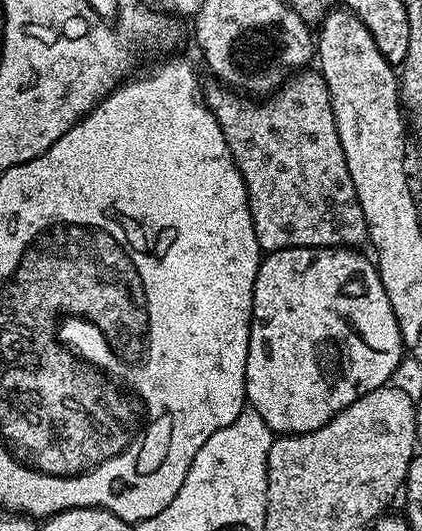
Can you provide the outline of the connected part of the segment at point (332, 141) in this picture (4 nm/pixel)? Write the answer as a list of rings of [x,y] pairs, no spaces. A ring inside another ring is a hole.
[[[305,68],[294,73],[280,90],[264,100],[250,100],[238,91],[224,85],[206,85],[203,90],[205,106],[213,113],[215,120],[219,120],[219,128],[223,128],[223,140],[227,140],[227,148],[231,148],[231,156],[239,168],[245,181],[247,196],[249,197],[249,211],[255,228],[255,236],[259,240],[262,251],[272,252],[291,248],[292,246],[343,246],[346,248],[360,247],[360,242],[366,241],[369,229],[363,216],[363,208],[357,199],[355,184],[351,184],[351,172],[347,172],[347,160],[343,156],[343,144],[339,144],[339,128],[335,124],[335,112],[331,108],[331,96],[327,92],[325,77],[316,69]]]

